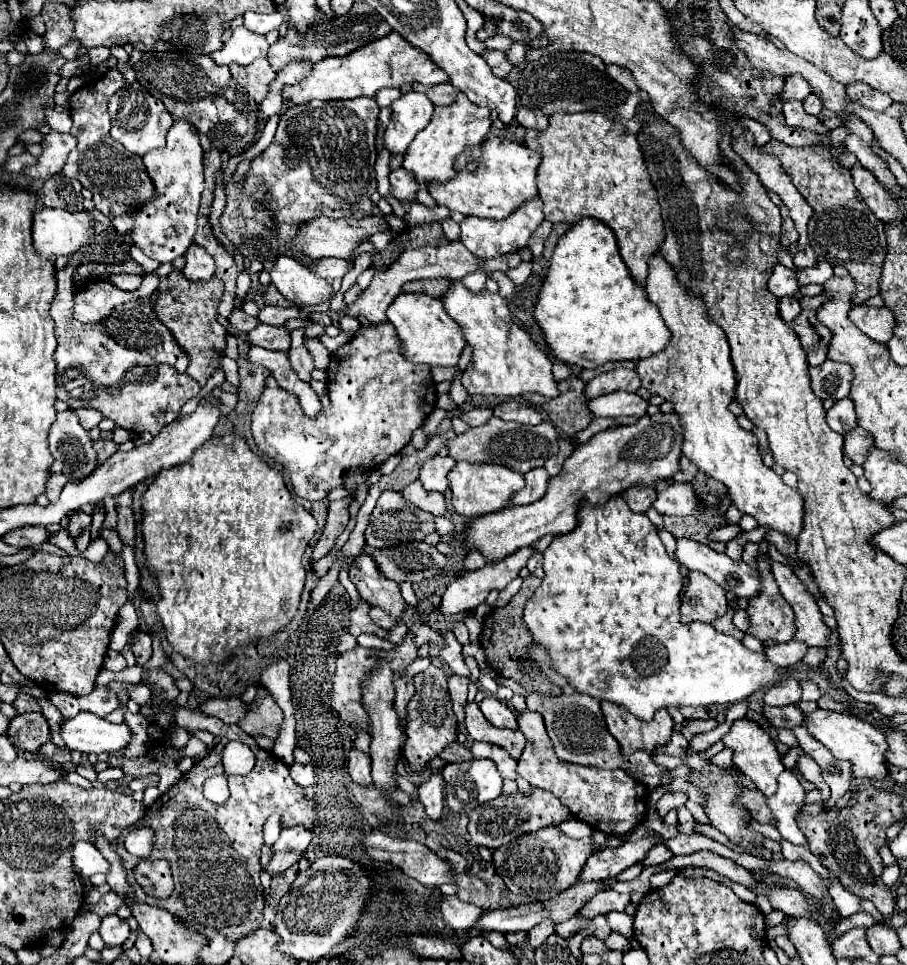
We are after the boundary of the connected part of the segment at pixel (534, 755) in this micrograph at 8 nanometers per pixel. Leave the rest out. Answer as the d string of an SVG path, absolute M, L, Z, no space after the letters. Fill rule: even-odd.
M522 712L518 714L518 726L526 736L526 748L518 760L518 774L530 782L534 788L542 788L552 792L578 820L586 822L594 830L604 832L606 836L626 836L636 826L640 826L646 818L646 800L648 788L630 776L626 770L604 770L582 764L564 762L554 754L550 736L546 732L544 720L538 712Z

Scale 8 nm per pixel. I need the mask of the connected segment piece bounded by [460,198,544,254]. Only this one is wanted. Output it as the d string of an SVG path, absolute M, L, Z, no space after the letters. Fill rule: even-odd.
M530 200L528 204L520 206L508 220L478 220L476 216L466 218L460 228L460 242L472 252L472 254L506 254L506 252L518 252L520 248L526 246L530 234L540 226L544 220L542 214L542 200Z

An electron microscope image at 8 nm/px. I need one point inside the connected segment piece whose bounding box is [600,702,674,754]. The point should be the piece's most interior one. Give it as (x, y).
(633, 734)

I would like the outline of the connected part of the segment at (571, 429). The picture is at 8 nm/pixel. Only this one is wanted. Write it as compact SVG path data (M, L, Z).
M568 376L566 380L558 382L560 394L556 398L544 400L540 406L548 414L552 426L564 436L572 438L574 432L584 430L592 420L594 414L590 412L590 400L584 394L584 382L578 376Z

